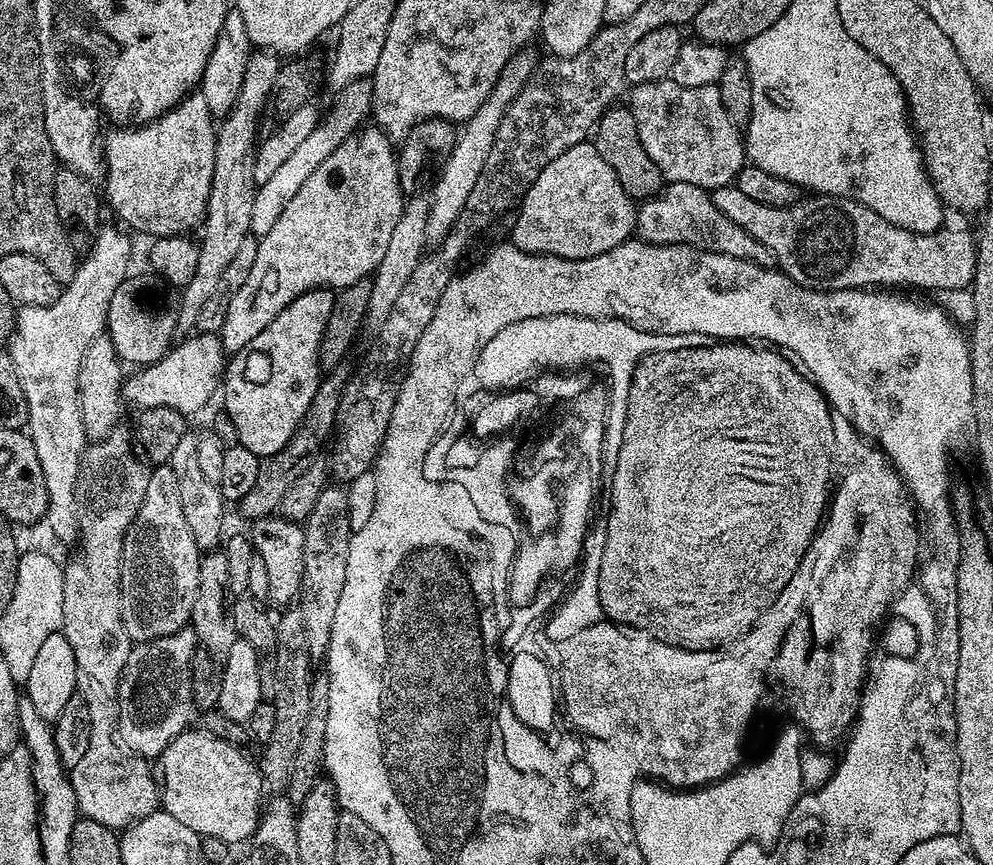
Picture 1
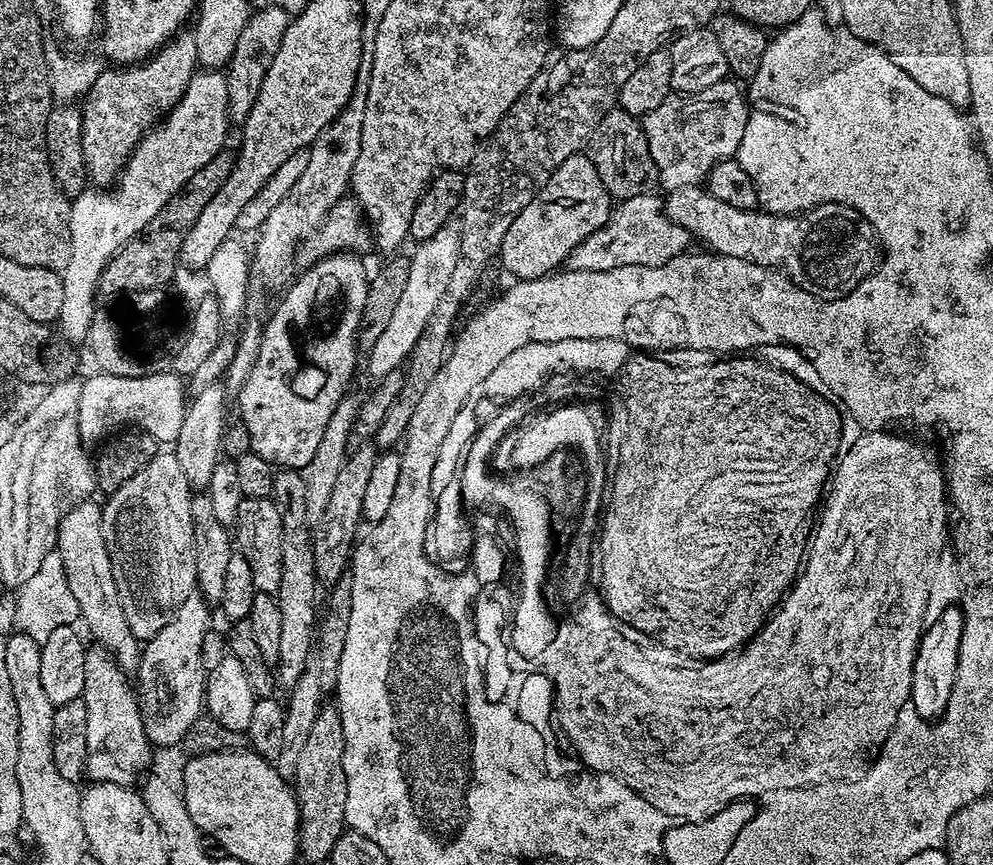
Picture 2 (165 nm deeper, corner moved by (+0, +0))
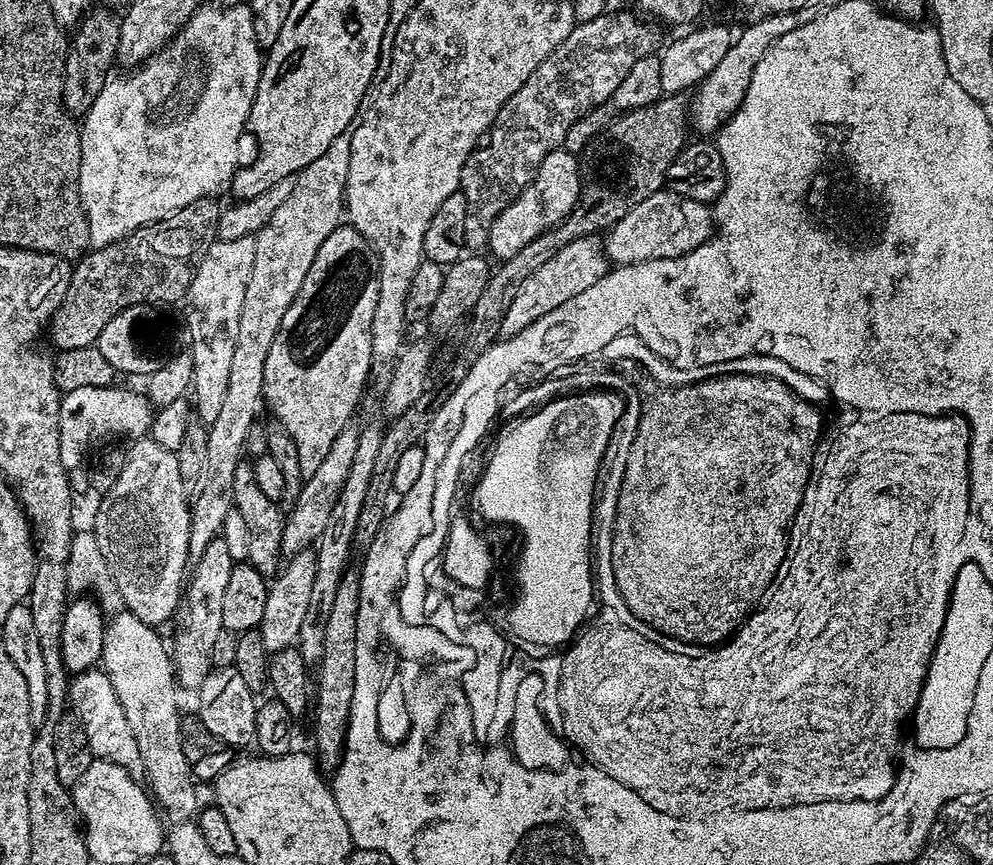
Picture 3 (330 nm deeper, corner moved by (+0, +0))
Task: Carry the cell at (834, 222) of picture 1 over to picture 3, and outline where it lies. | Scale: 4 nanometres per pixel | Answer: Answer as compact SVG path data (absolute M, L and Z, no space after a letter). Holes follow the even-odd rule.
M661 190L638 202L638 206L634 206L634 210L626 214L626 218L622 218L613 228L608 229L603 241L604 255L616 266L678 258L705 244L713 231L714 212L709 205Z

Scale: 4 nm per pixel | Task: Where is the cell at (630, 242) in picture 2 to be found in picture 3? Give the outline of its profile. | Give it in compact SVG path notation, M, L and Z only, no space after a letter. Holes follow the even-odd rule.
M599 235L583 236L562 246L562 250L558 250L558 254L550 258L550 262L538 266L538 270L534 270L528 275L526 282L518 286L518 294L514 294L510 306L506 306L500 336L507 338L526 330L526 326L530 326L530 322L538 322L542 314L550 314L550 310L562 306L562 302L578 298L578 294L586 290L586 286L594 286L594 282L598 282L598 278L605 276L609 270L610 261L604 255L604 245Z

